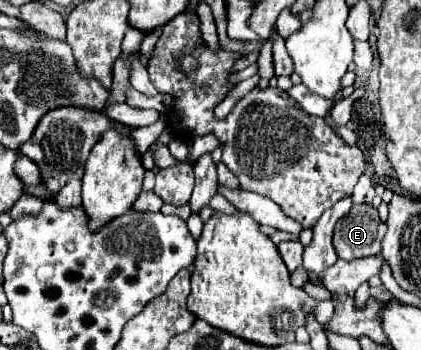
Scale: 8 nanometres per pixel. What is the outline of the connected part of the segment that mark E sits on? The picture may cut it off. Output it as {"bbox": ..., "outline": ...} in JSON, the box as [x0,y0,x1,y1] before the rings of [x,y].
{"bbox":[333,204,387,260],"outline":[[[359,204],[343,216],[333,234],[333,246],[343,260],[355,260],[365,256],[377,256],[381,252],[381,240],[387,226],[379,220],[377,208],[371,204]]]}

